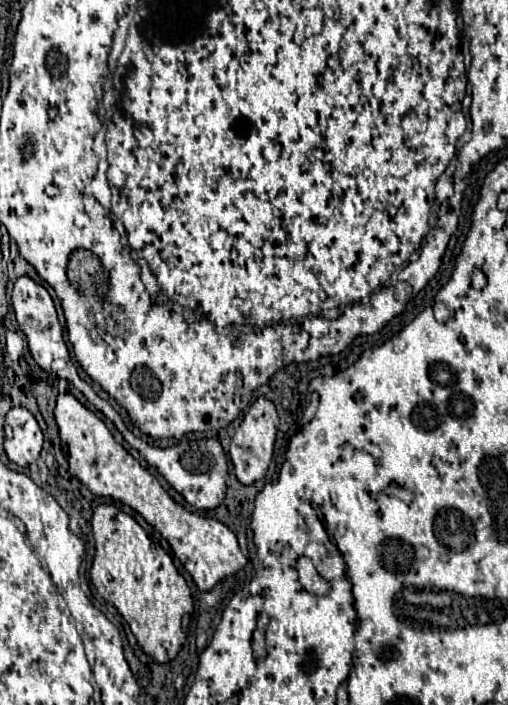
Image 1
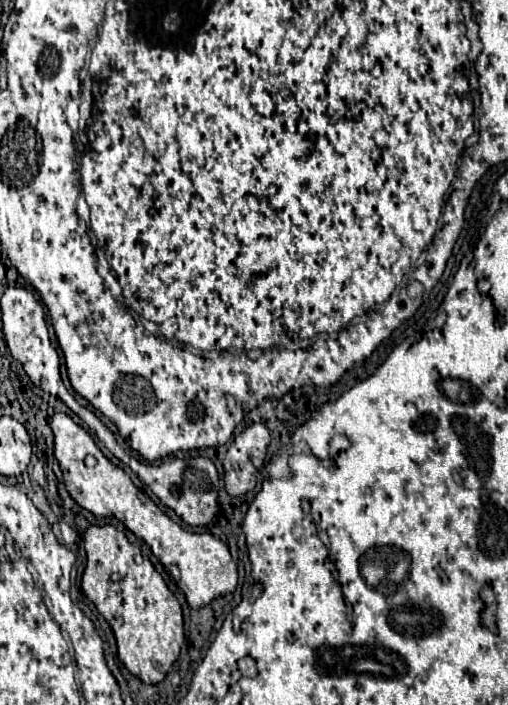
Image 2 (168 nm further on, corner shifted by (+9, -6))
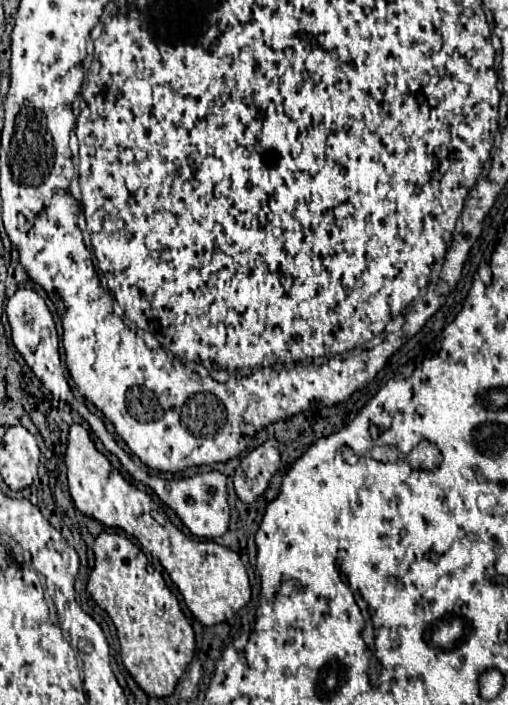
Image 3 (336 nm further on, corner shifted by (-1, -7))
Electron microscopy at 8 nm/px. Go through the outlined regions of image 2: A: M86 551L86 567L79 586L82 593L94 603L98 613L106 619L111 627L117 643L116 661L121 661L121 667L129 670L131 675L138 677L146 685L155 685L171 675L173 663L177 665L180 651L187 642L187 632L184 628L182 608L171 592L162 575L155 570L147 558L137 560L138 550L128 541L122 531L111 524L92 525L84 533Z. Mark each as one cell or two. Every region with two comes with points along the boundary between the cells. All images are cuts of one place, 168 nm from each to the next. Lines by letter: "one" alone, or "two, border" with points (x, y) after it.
A: one

